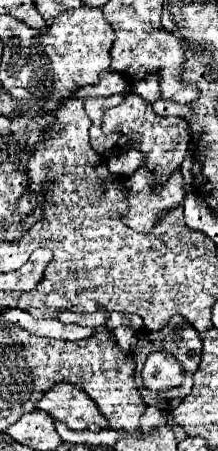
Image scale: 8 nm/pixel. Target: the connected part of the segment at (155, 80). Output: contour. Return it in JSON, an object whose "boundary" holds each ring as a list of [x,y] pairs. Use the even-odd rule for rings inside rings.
{"boundary":[[[155,72],[147,74],[145,80],[139,80],[135,84],[135,94],[141,96],[143,100],[149,100],[149,102],[159,100],[159,94],[161,94],[161,90],[159,90],[159,76]]]}

